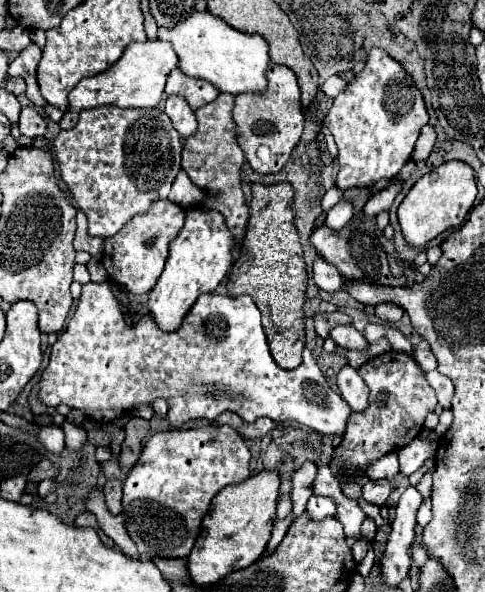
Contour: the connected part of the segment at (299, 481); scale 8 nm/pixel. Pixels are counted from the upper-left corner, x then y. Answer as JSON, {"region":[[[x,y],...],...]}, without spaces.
{"region":[[[307,461],[303,463],[295,475],[293,475],[293,487],[291,487],[291,495],[293,495],[293,515],[299,517],[305,507],[307,507],[307,499],[313,495],[313,481],[317,477],[317,465]]]}

